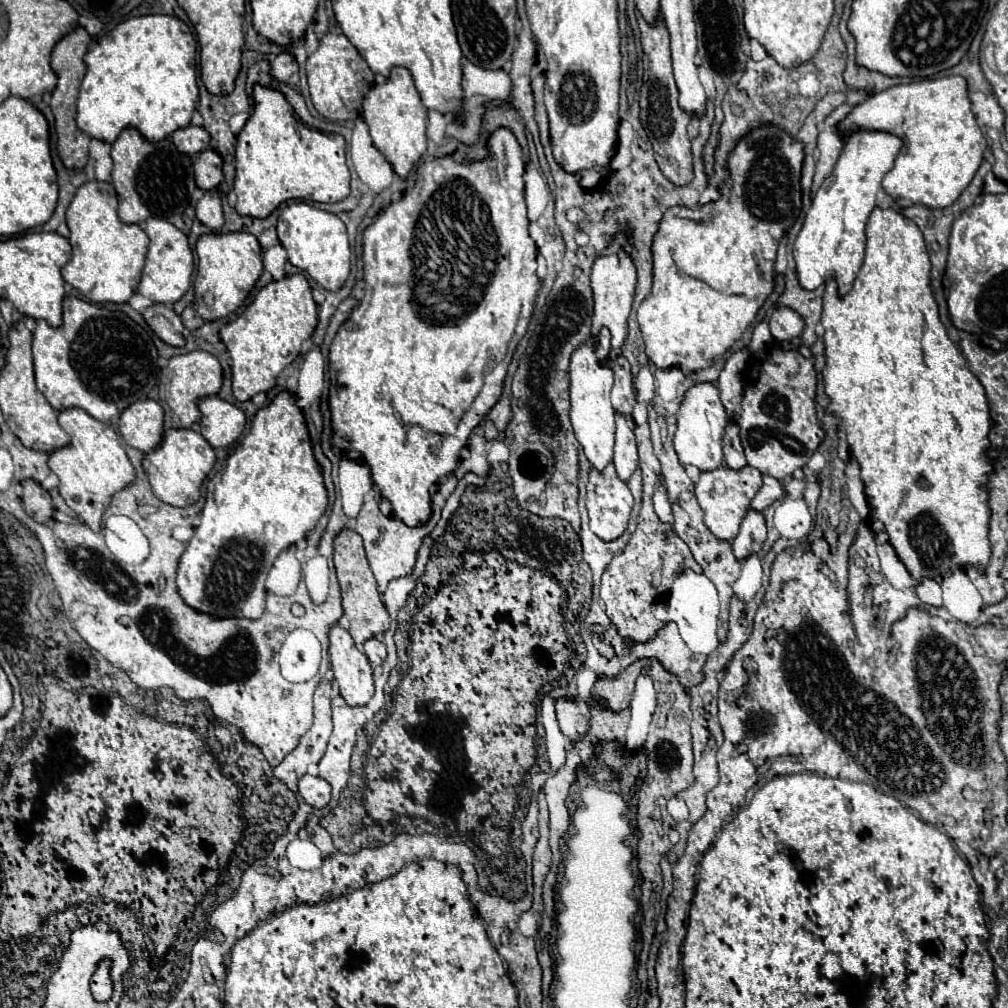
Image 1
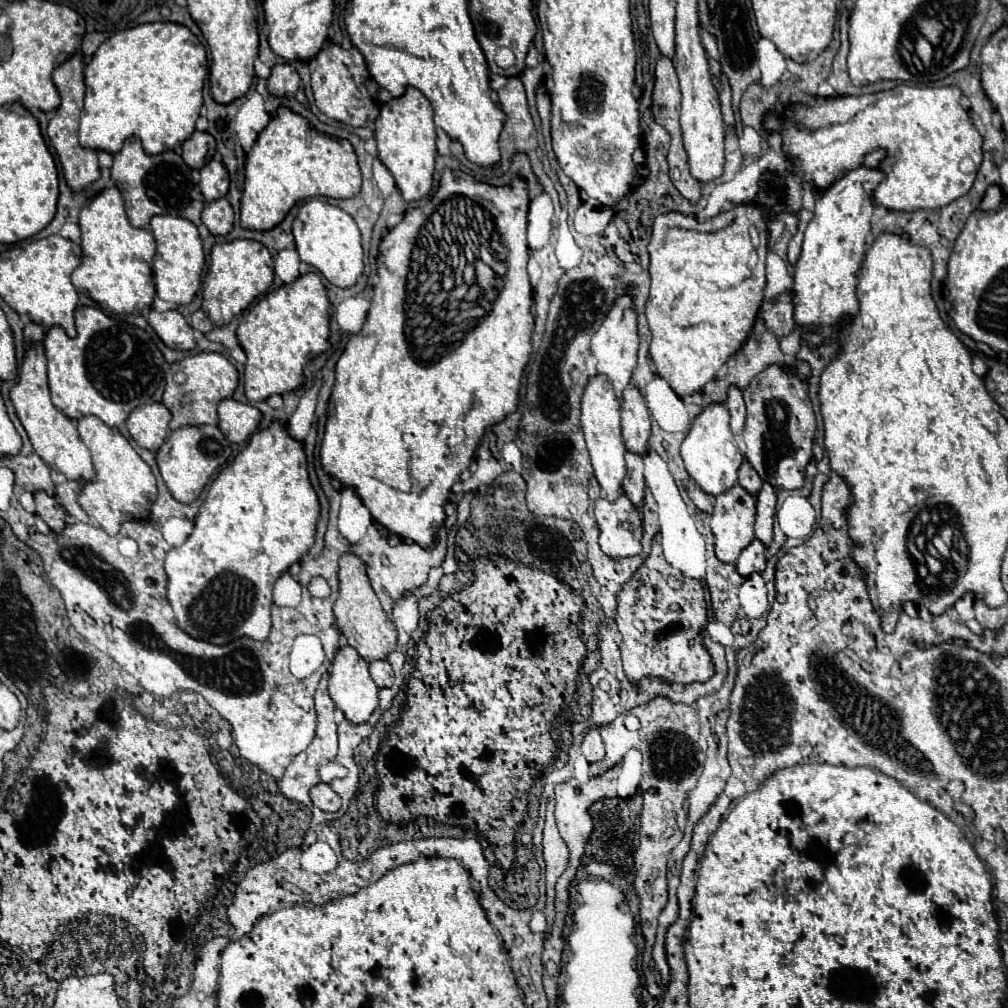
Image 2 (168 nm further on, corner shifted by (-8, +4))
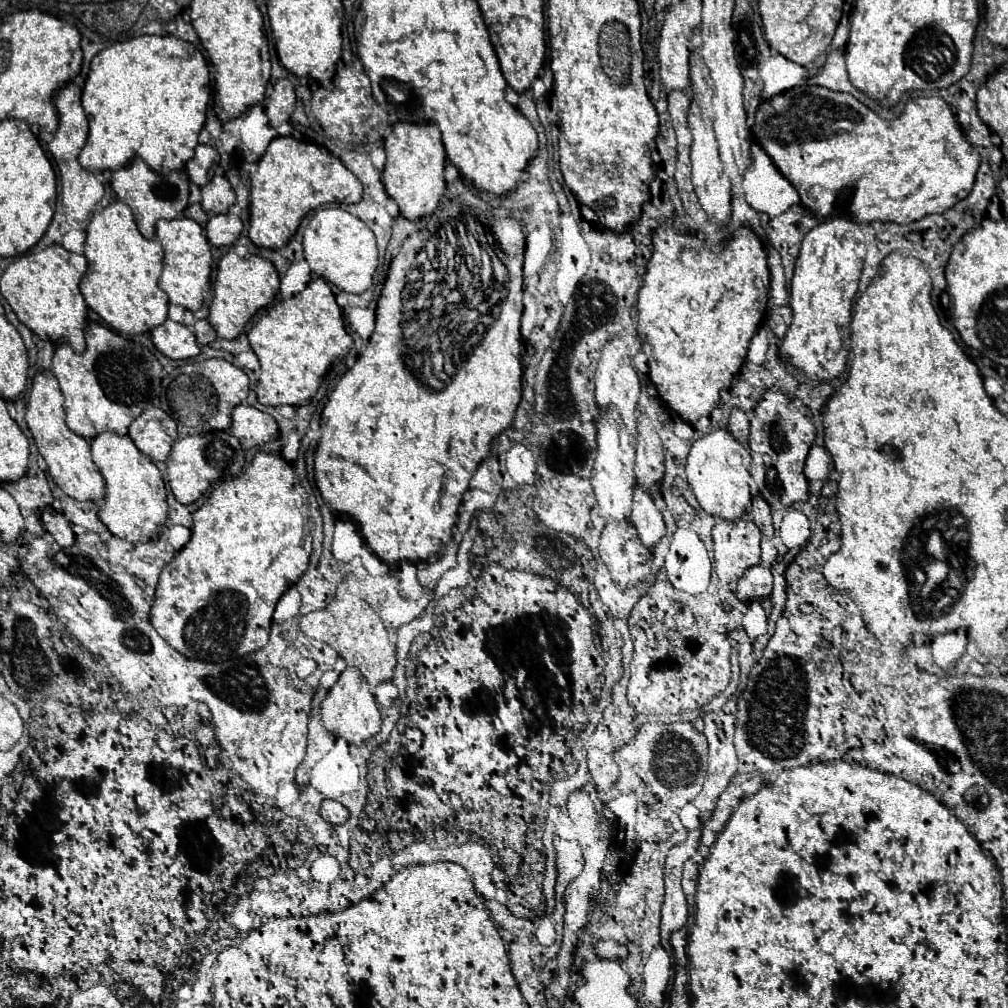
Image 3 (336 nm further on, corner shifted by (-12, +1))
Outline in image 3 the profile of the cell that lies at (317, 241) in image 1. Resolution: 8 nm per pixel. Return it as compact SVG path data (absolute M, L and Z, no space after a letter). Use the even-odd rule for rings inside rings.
M326 203L314 209L314 215L304 227L302 243L304 259L308 261L310 269L326 281L334 283L338 289L346 293L364 293L372 285L378 267L376 237L364 221L350 215L338 203Z

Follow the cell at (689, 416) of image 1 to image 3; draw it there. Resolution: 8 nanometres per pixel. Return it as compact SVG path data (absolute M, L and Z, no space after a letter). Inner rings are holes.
M712 431L698 437L686 459L686 479L694 489L694 495L702 509L710 515L722 515L726 519L746 517L746 509L752 501L752 477L748 473L750 453L730 431Z

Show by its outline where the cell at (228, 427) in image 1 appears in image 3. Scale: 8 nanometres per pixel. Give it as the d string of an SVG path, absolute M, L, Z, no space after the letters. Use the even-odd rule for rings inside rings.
M246 403L234 407L230 433L240 441L244 449L260 448L265 443L275 441L276 431L278 423L272 415Z

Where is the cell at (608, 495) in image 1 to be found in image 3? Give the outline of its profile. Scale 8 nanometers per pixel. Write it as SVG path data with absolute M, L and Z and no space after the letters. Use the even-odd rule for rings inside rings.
M628 519L604 527L596 555L608 565L612 581L620 589L634 587L650 575L650 547L642 545L638 531Z

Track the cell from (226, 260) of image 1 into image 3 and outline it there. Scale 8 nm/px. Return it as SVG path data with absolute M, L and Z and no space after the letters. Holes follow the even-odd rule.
M234 251L222 255L218 259L218 267L213 280L214 297L210 301L210 307L208 307L208 321L212 323L212 327L216 329L216 333L224 339L234 339L238 333L244 333L249 321L252 317L262 308L270 305L274 297L279 293L280 288L280 275L278 271L274 269L274 265L264 259L264 257L258 257L258 255L238 255Z

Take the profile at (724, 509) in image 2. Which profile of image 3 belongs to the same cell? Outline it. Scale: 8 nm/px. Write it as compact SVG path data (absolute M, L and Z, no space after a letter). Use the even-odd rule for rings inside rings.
M720 519L712 529L714 573L722 581L732 581L750 565L760 563L762 531L748 519Z

